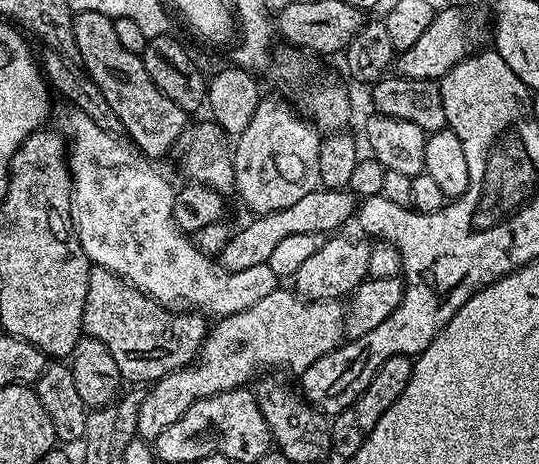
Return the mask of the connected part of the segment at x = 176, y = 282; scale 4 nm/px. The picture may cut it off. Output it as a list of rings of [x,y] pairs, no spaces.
[[[72,108],[69,111],[68,119],[65,120],[63,129],[66,131],[66,141],[68,143],[68,170],[72,173],[72,224],[76,227],[78,240],[82,244],[82,248],[86,252],[89,263],[92,266],[101,266],[110,272],[114,272],[119,278],[124,278],[131,286],[138,288],[143,294],[150,295],[154,301],[165,306],[167,310],[175,310],[177,312],[189,310],[199,312],[205,316],[216,314],[215,317],[217,319],[222,319],[227,314],[237,314],[243,310],[250,309],[254,304],[258,304],[258,300],[270,296],[270,292],[274,292],[278,288],[277,276],[266,264],[255,266],[254,268],[246,268],[242,272],[231,274],[229,270],[224,269],[223,266],[213,261],[209,255],[203,254],[193,244],[191,237],[178,228],[176,217],[172,214],[172,209],[176,203],[176,190],[152,167],[155,165],[145,158],[141,154],[140,149],[132,145],[127,137],[106,132],[106,128],[98,128],[98,124],[94,124],[94,120],[90,120],[90,116],[86,116],[81,110]]]

